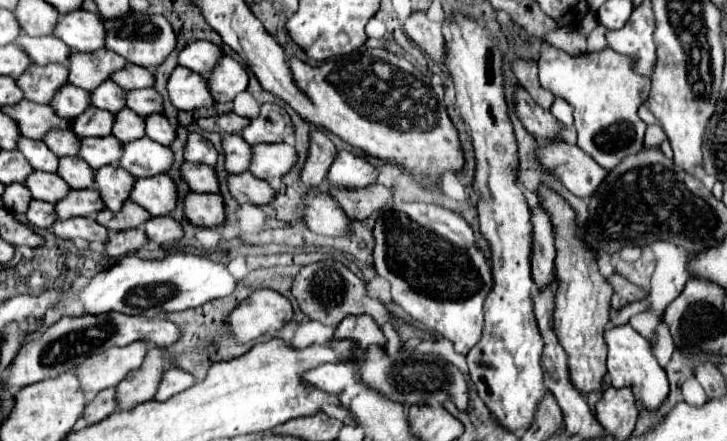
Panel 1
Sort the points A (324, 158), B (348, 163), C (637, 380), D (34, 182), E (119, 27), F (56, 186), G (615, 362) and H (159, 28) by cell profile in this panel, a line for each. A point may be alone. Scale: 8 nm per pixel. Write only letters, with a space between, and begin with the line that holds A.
A
B
C G
D F
E H

